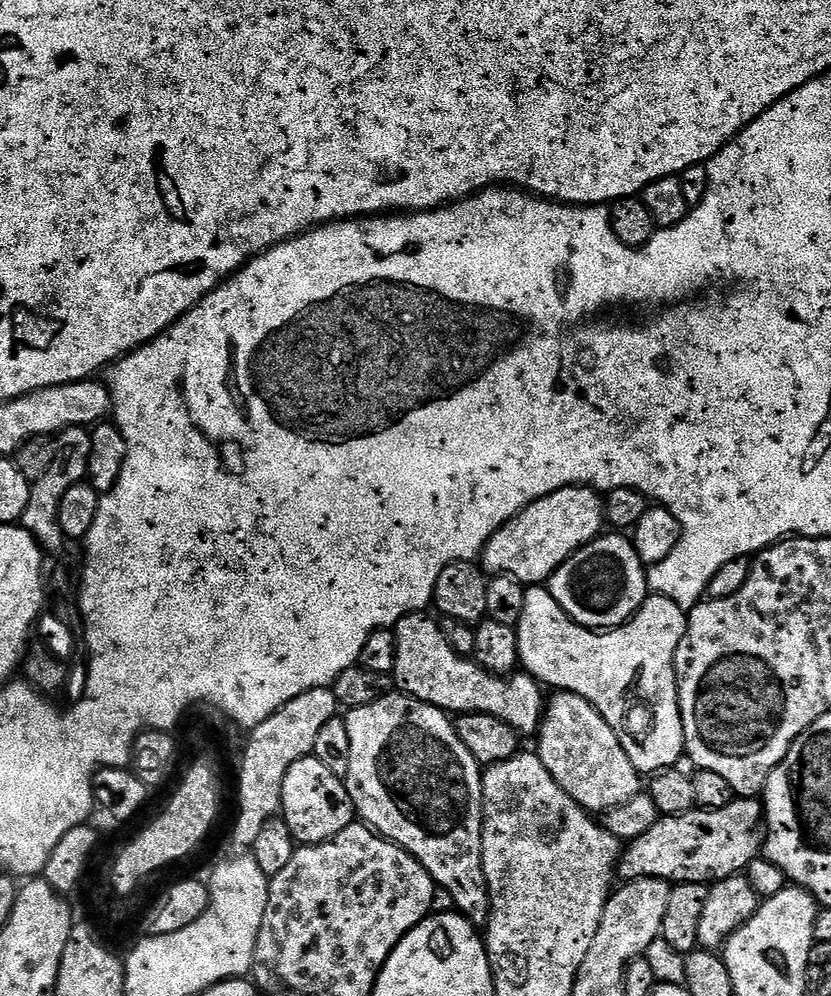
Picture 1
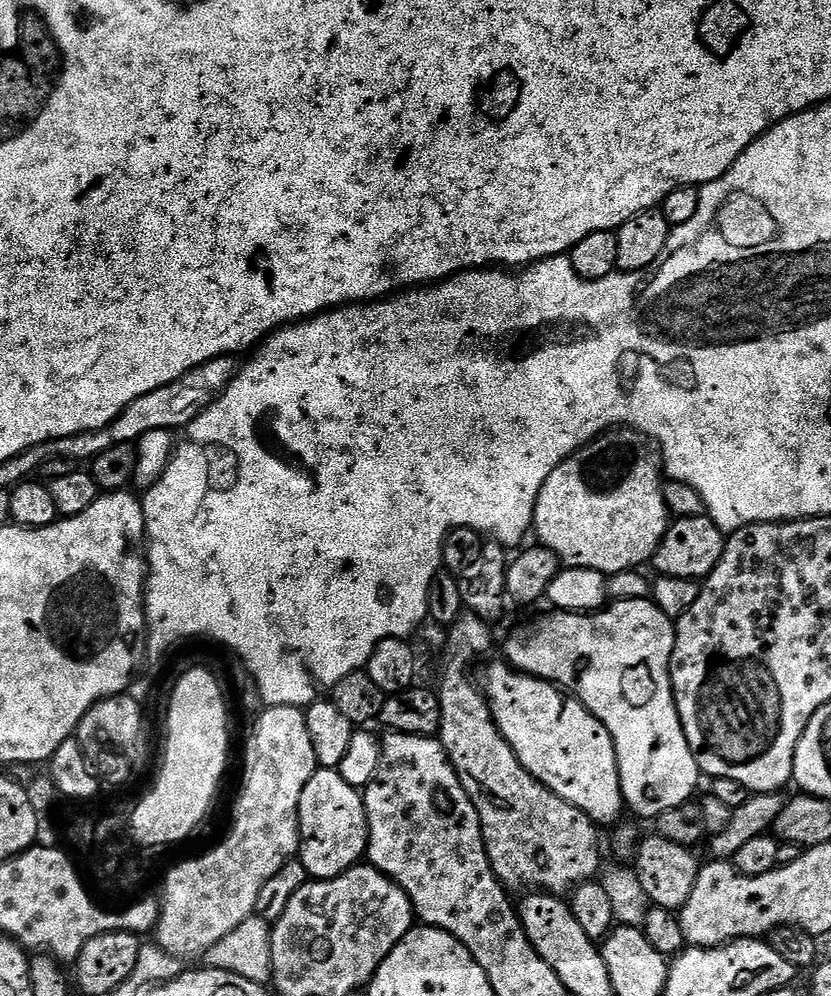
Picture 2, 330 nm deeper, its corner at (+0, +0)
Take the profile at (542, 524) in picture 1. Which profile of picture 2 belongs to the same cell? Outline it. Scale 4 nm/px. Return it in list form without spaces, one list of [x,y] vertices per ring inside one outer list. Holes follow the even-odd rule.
[[[609,430],[604,435],[590,441],[586,447],[580,448],[570,458],[562,461],[554,470],[554,474],[550,474],[550,478],[546,478],[546,486],[542,486],[542,490],[536,499],[532,528],[534,529],[534,536],[536,532],[537,538],[540,539],[537,541],[543,547],[549,548],[560,559],[564,568],[585,568],[586,570],[598,570],[605,574],[611,574],[639,569],[641,567],[639,564],[647,565],[651,561],[652,555],[658,550],[669,523],[670,513],[666,502],[662,498],[662,468],[650,447],[649,441],[635,430]]]

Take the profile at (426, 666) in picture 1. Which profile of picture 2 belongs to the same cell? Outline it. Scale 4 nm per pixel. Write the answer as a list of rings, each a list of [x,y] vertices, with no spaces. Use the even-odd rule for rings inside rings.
[[[507,662],[499,663],[490,665],[485,670],[484,677],[479,677],[478,684],[485,700],[488,701],[496,728],[514,750],[518,762],[522,762],[522,766],[535,780],[545,784],[554,794],[558,794],[558,798],[570,802],[570,806],[582,810],[597,826],[612,823],[615,825],[615,820],[626,812],[626,805],[620,789],[616,747],[610,738],[610,730],[606,730],[600,719],[590,714],[590,710],[579,700],[565,694],[556,685],[549,684],[547,680],[540,680],[537,676],[517,672]]]

